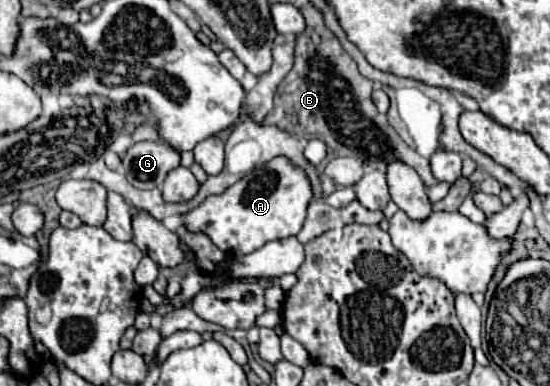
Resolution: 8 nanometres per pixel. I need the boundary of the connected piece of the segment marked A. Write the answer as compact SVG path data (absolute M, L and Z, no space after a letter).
M276 157L250 175L244 175L222 195L212 195L200 207L186 213L184 225L190 233L208 235L210 241L228 255L248 255L270 241L298 235L310 201L312 189L304 171L296 169L286 157Z

